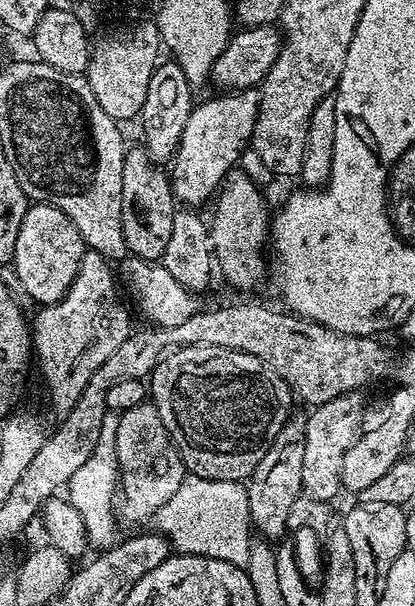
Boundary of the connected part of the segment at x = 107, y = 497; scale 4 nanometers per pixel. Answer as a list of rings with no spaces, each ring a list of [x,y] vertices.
[[[110,411],[104,417],[102,431],[98,435],[98,443],[94,447],[94,455],[74,471],[74,475],[68,480],[66,486],[66,496],[74,507],[80,509],[82,523],[86,523],[86,535],[88,544],[93,550],[99,551],[108,549],[116,544],[118,534],[116,534],[117,514],[114,512],[114,498],[118,493],[118,474],[120,472],[119,463],[115,455],[115,433],[117,414]]]

